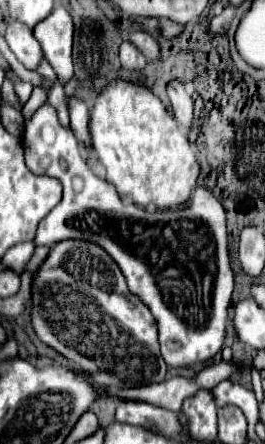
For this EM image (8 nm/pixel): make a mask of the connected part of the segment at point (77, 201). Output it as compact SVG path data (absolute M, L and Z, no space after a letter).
M42 104L34 114L34 120L26 122L24 134L24 152L26 152L26 166L32 174L44 170L44 174L58 178L62 182L64 194L58 206L38 224L38 244L50 246L60 240L80 238L92 240L100 244L120 266L122 274L126 276L128 290L136 294L152 312L158 324L158 340L160 352L168 366L184 368L198 362L206 362L214 358L214 350L222 350L224 336L226 336L226 318L228 306L234 290L232 268L230 268L230 252L228 252L228 234L226 234L226 214L220 200L204 186L198 186L188 202L188 206L176 210L162 210L162 212L148 212L138 208L136 204L124 202L116 188L94 176L90 166L80 154L78 142L70 128L64 128L58 122L56 110L52 104Z

